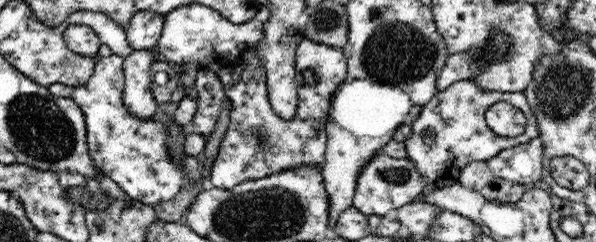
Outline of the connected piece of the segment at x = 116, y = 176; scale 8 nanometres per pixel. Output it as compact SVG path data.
M69 24L63 31L67 47L83 56L99 55L90 79L78 87L55 83L48 86L53 96L70 98L81 108L86 122L86 141L94 165L111 177L128 196L142 204L155 207L175 198L182 189L185 173L179 163L170 160L167 126L156 119L139 119L124 105L124 58L103 49L100 38L86 24Z

